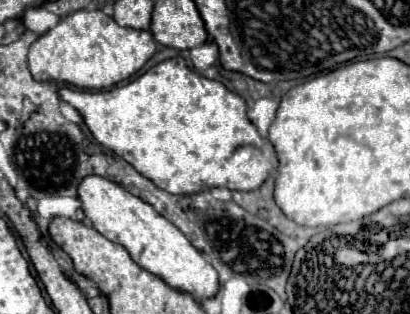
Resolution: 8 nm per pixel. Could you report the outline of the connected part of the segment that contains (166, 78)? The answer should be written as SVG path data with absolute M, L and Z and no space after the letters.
M181 56L159 62L125 86L99 92L59 88L59 98L77 108L89 132L101 146L113 150L157 188L171 194L197 194L213 186L247 192L259 188L267 180L269 172L277 168L275 150L267 138L259 136L257 128L247 118L245 100L239 94L225 90L221 82L203 78L189 70Z

